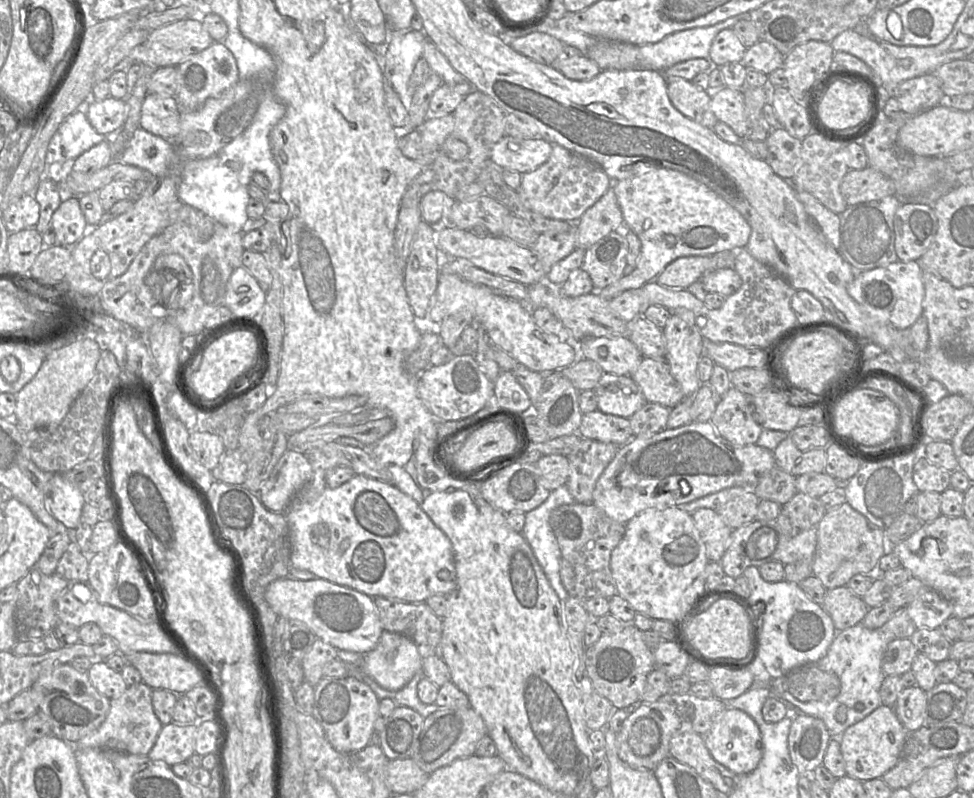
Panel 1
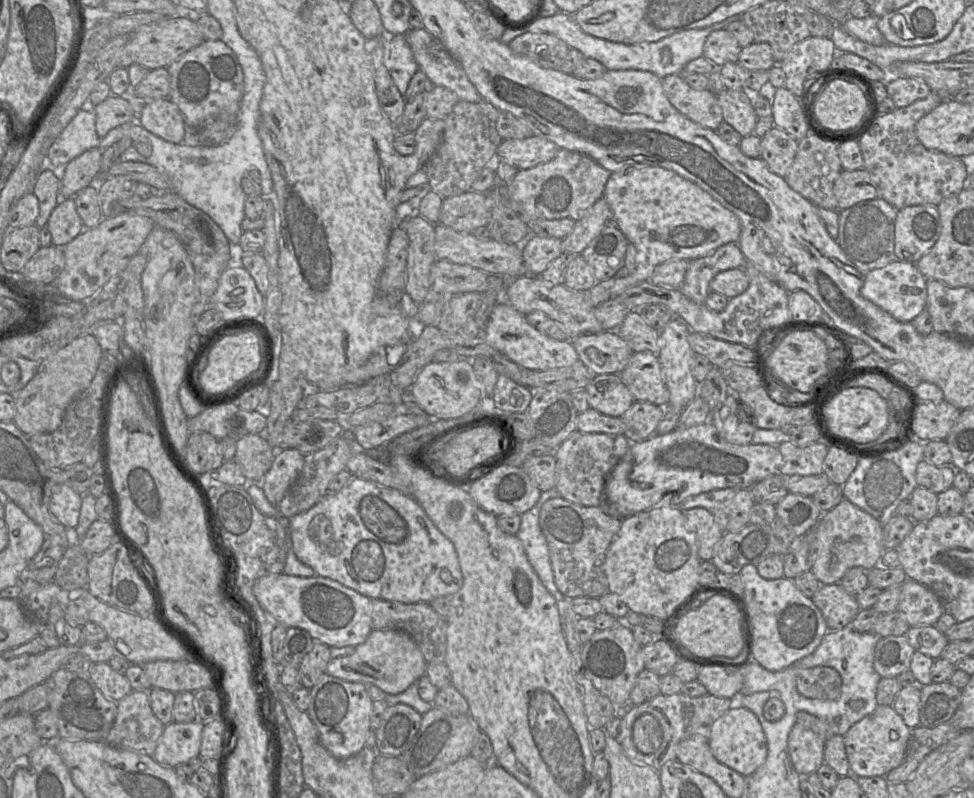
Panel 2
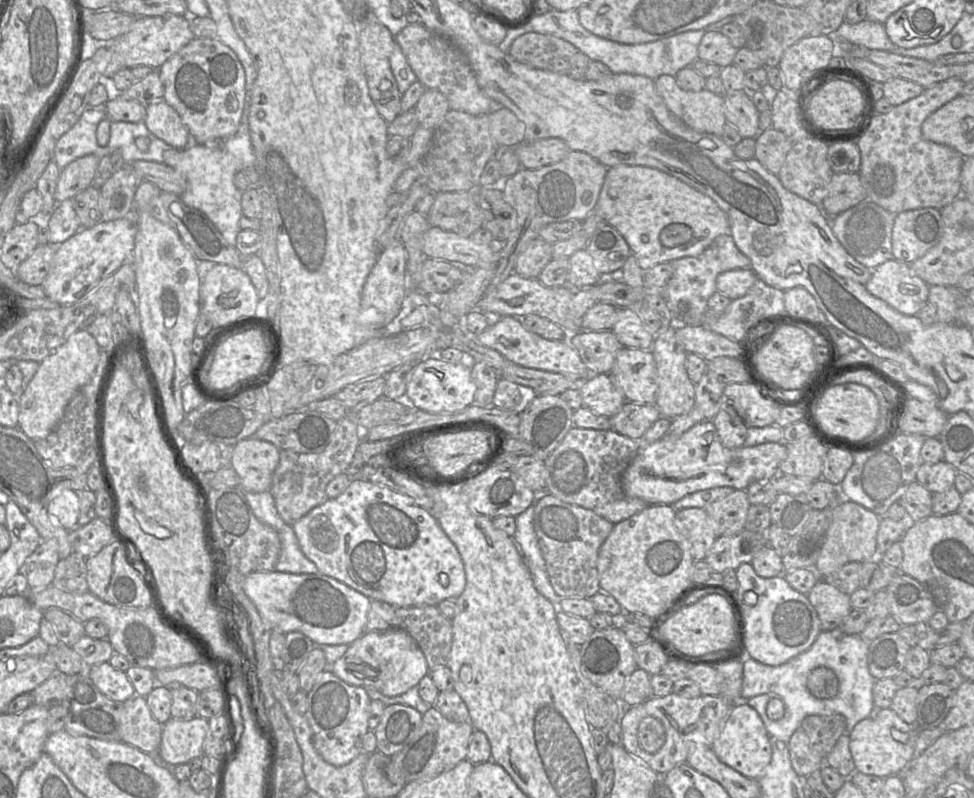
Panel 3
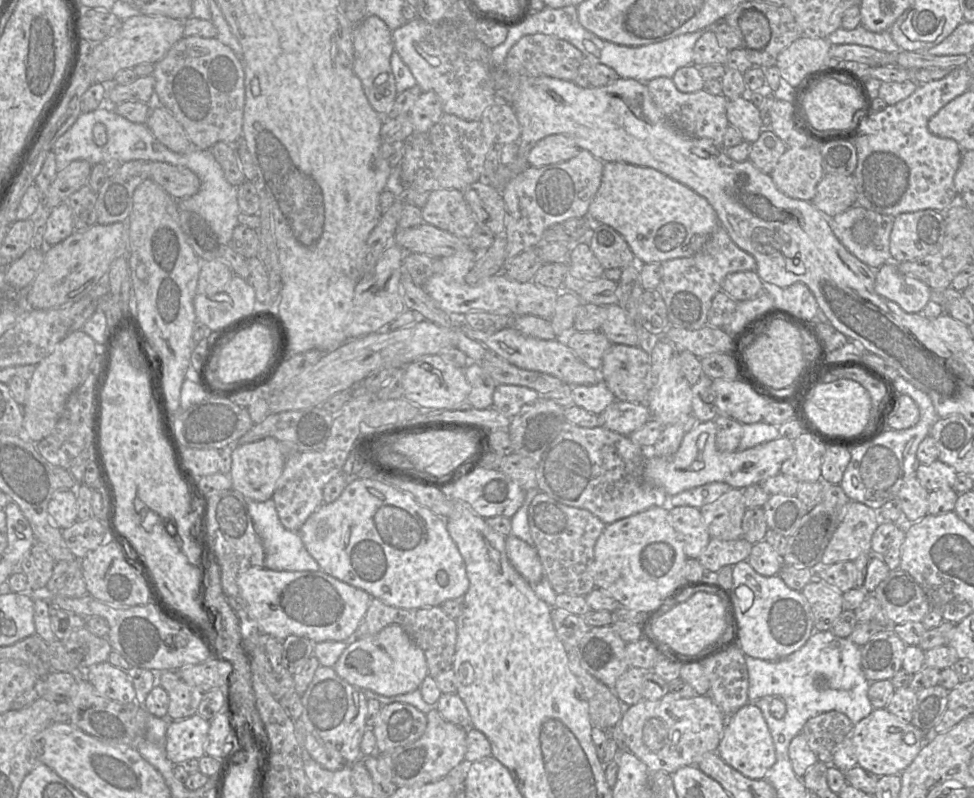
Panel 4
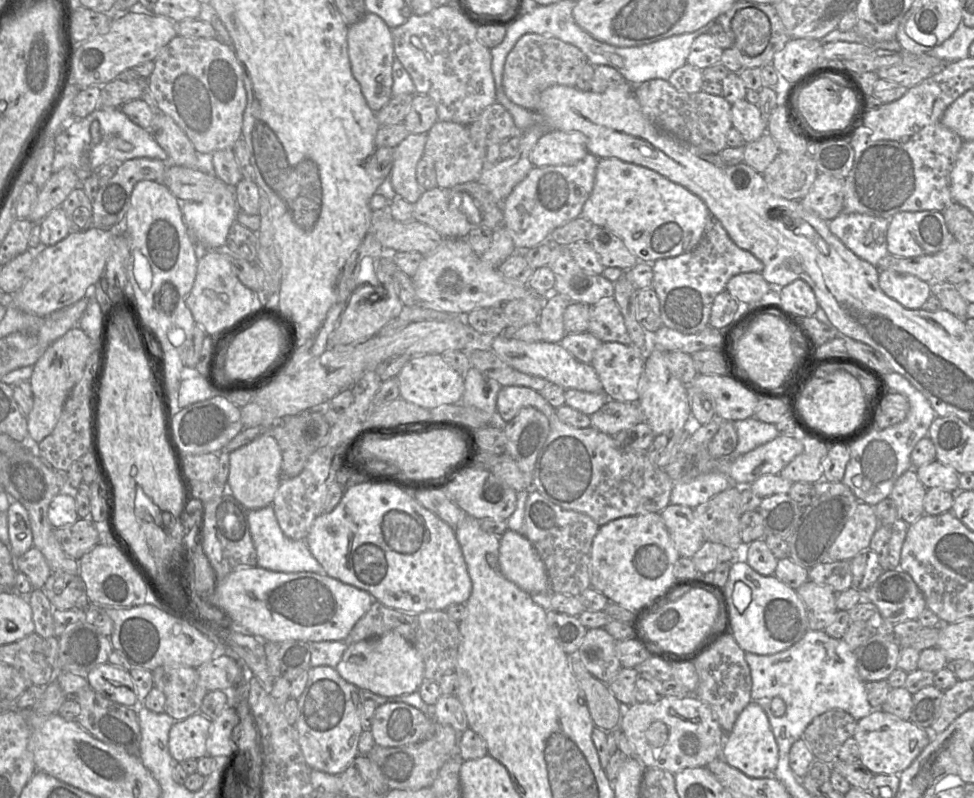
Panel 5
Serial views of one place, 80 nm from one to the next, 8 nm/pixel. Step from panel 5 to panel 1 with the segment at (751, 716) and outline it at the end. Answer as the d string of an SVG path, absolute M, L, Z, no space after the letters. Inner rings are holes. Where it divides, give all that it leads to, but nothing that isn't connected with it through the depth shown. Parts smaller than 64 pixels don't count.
M727 707L704 736L704 743L718 763L738 776L752 772L762 759L760 729L749 714L737 708Z

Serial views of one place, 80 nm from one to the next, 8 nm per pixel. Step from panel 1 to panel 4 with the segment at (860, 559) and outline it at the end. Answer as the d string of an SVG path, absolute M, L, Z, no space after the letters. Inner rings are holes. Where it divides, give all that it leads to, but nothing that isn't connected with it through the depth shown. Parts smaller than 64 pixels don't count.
M850 501L824 551L821 565L855 561L871 551L871 540L880 522L878 511L861 502Z

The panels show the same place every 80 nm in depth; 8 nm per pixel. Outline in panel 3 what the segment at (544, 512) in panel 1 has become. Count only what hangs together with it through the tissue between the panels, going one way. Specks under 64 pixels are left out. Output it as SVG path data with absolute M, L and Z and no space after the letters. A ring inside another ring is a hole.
M547 489L534 491L533 503L516 517L517 528L513 538L530 570L536 589L558 607L563 598L555 592L550 582L533 523L536 503L548 494Z

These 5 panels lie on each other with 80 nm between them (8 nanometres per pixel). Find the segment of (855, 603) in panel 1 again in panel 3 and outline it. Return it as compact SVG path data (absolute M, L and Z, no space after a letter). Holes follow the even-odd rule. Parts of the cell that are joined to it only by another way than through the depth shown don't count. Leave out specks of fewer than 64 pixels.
M819 579L807 598L817 612L822 631L837 629L852 611L850 595Z

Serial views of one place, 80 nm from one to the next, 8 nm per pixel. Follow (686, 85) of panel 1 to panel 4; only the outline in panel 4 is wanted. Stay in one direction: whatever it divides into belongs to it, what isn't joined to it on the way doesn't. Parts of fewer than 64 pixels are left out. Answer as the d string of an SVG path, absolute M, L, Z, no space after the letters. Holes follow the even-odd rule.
M656 77L646 83L655 106L680 132L695 138L708 138L723 143L724 133L729 126L727 119L728 99L723 95L712 95L704 90L684 93L678 90L672 78Z

